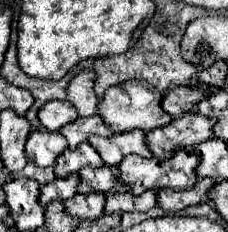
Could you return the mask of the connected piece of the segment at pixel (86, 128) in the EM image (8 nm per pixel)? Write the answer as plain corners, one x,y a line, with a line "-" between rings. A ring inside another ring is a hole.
99,114
89,116
89,118
77,118
71,124
65,124
59,132
63,132
63,136
69,142
69,148
75,150
81,142
85,142
89,136
97,134
97,136
113,136
113,132
109,130
109,126
103,122
103,118

